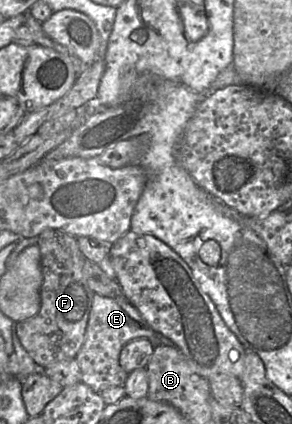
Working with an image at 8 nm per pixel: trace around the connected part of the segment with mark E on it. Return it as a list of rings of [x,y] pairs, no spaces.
[[[95,293],[85,341],[76,356],[82,374],[81,382],[97,393],[112,386],[123,386],[129,375],[119,363],[123,346],[133,339],[145,337],[156,347],[162,344],[158,335],[161,334],[152,329],[125,296],[111,298]]]

